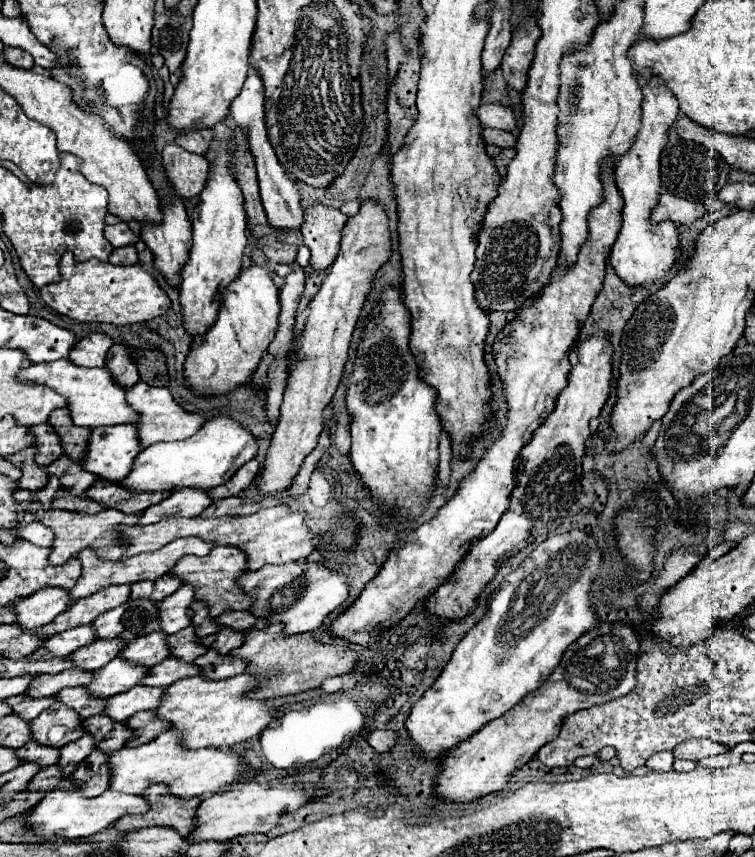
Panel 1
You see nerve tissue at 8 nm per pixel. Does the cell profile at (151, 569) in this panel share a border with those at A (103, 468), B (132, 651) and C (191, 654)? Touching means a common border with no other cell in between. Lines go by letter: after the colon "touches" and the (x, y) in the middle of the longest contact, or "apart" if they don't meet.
A: apart
B: apart
C: apart

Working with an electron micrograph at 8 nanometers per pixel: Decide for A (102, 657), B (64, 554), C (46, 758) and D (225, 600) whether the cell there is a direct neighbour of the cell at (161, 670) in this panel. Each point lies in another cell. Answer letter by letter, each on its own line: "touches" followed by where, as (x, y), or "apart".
A: apart
B: apart
C: apart
D: apart

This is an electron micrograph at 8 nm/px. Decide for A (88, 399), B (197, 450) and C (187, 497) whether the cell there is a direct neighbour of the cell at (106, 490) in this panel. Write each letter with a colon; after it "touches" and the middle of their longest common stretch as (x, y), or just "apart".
A: apart
B: touches (142, 491)
C: touches (157, 502)

